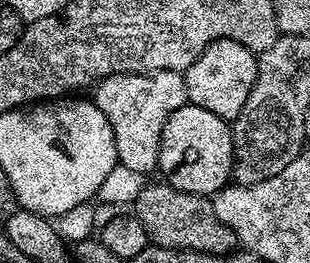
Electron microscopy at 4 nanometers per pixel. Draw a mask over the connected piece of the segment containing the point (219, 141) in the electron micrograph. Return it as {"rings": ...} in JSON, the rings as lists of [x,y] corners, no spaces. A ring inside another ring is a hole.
{"rings":[[[187,103],[165,121],[159,146],[158,174],[173,189],[194,195],[213,196],[231,179],[231,165],[235,161],[233,137],[228,120],[209,113],[197,105]]]}

